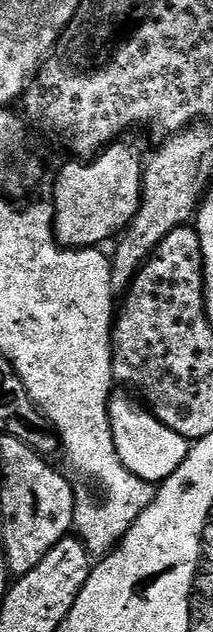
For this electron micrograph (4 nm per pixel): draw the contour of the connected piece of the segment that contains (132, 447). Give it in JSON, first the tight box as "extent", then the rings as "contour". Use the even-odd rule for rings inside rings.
{"extent":[110,392,191,483],"contour":[[[115,392],[110,399],[110,426],[112,427],[112,439],[116,443],[116,455],[140,479],[161,483],[172,476],[184,463],[184,459],[190,454],[191,442],[185,437],[176,435],[172,427],[164,427],[160,419],[150,412],[149,408],[141,400],[129,397],[126,393]]]}

